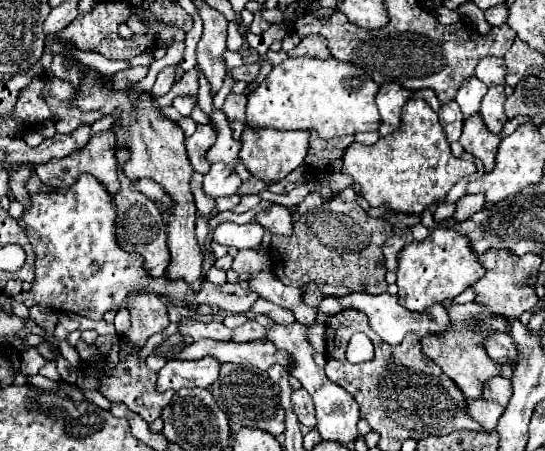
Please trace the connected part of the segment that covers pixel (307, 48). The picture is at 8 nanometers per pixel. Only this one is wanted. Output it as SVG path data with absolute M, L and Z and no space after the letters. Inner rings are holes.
M308 36L300 42L298 48L294 48L292 52L288 52L288 56L298 58L298 56L308 56L308 58L330 58L330 52L326 48L326 40L322 36Z

